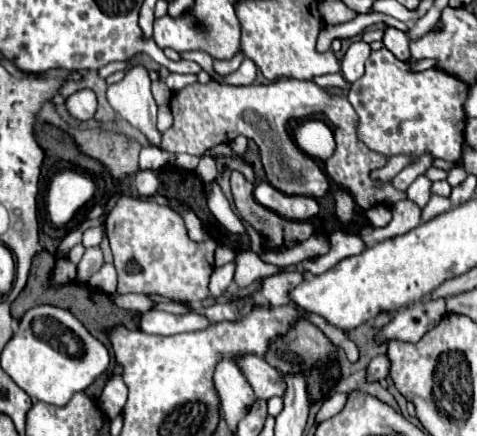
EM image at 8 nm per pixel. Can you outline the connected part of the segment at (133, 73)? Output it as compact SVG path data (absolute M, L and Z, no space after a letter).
M134 65L124 78L106 90L109 104L120 117L138 127L152 145L160 145L160 131L156 129L156 101L150 89L152 81L144 65Z

